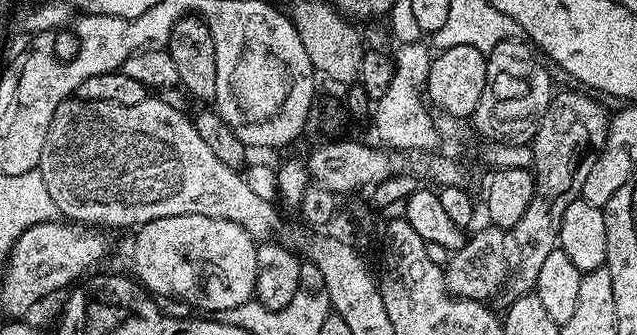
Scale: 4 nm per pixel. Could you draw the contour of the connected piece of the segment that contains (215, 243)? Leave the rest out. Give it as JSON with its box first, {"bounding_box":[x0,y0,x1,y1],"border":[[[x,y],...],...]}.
{"bounding_box":[131,214,257,314],"border":[[[177,214],[173,218],[157,218],[148,224],[138,225],[134,233],[135,241],[131,244],[131,264],[135,267],[134,275],[138,283],[142,284],[148,292],[156,297],[168,296],[171,300],[184,300],[195,308],[204,308],[207,314],[222,314],[228,312],[233,306],[241,306],[241,302],[252,299],[255,294],[255,283],[257,282],[257,242],[244,228],[229,222],[225,218],[209,218],[205,214]]]}

